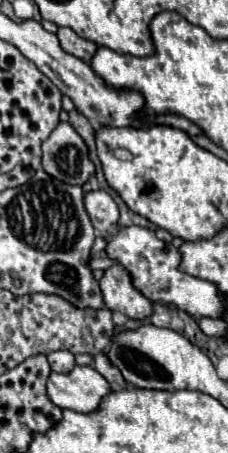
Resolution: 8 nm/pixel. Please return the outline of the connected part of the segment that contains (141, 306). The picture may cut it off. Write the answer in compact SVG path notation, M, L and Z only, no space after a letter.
M120 264L104 270L104 276L100 278L100 292L106 308L110 310L118 310L134 320L144 320L152 314L152 302L132 286L130 274Z

